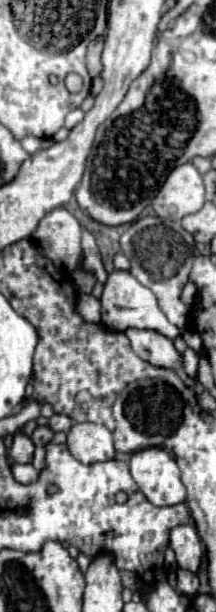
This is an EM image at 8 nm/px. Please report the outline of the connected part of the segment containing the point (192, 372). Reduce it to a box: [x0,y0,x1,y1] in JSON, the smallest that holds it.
[184,349,198,381]

